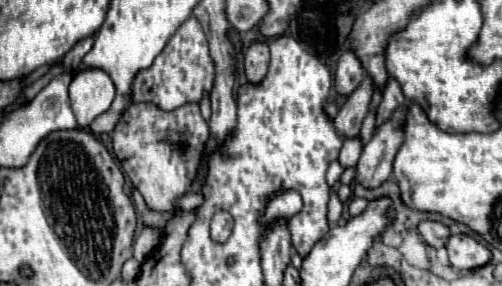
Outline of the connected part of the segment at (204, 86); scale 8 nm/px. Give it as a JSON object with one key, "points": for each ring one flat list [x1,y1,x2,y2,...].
{"points":[[188,17,170,37,164,51,156,57,152,67,140,71,134,79,132,101,148,101,164,111,172,111,184,103,200,103,204,93,210,93,214,83,214,65,208,53,206,35,196,17]]}

